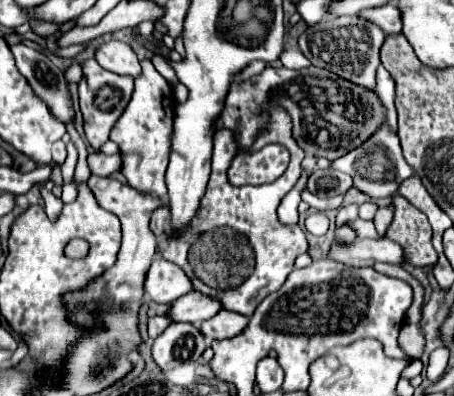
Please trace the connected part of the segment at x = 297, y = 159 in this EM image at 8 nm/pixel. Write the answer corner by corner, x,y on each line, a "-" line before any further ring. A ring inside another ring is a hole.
281,105
271,107
271,123
265,131
261,131
255,143
248,151
259,151
269,143
281,143
291,151
291,163
287,171
273,183
265,185
245,185
235,187
227,179
227,169
235,157
238,147
234,133
228,129
220,129
213,137
211,161
211,177
207,185
207,193
203,195
201,207
189,227
181,231
179,237
163,239
161,251
163,257
175,265
179,265
189,277
193,277
193,287
205,295
217,297
223,303
223,309
243,313
247,317
253,315
255,307
273,291
277,291
287,275
293,271
295,259
307,251
307,237
299,227
281,225
277,219
277,207
285,193
293,189
301,173
301,161
305,153
293,141
293,121
289,113
-
245,261
251,261
253,269

